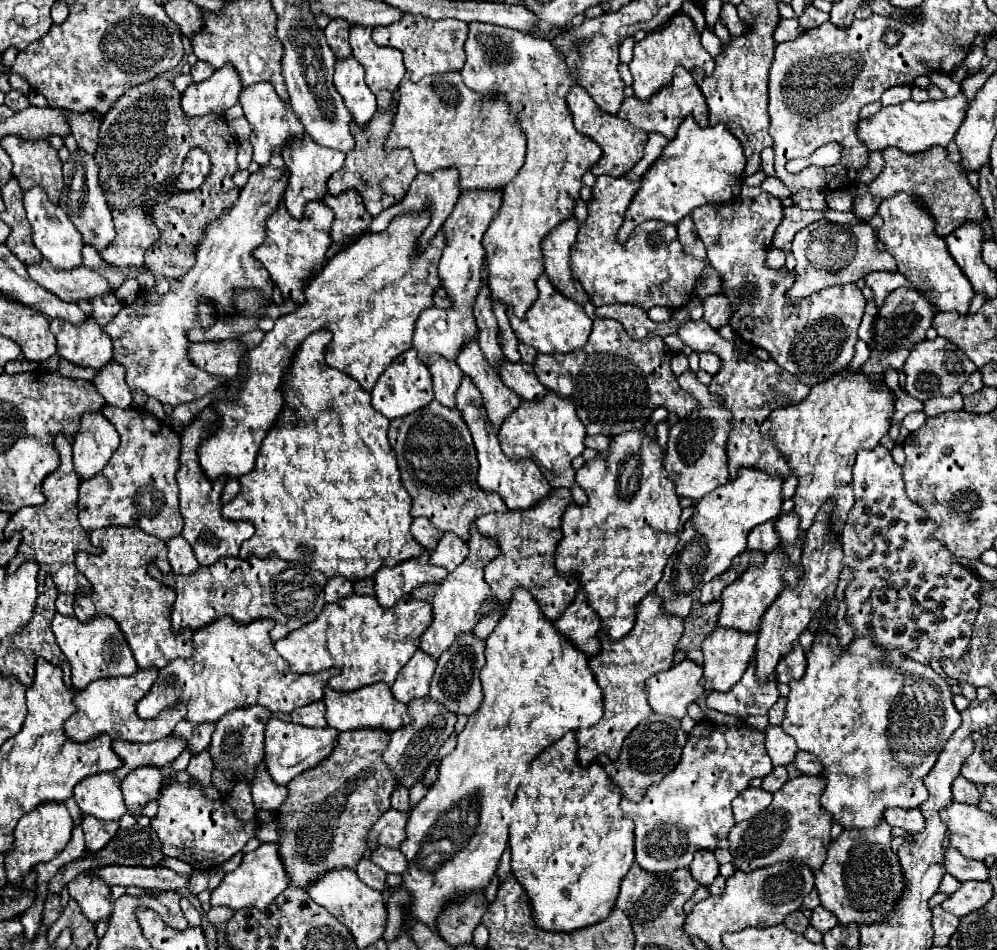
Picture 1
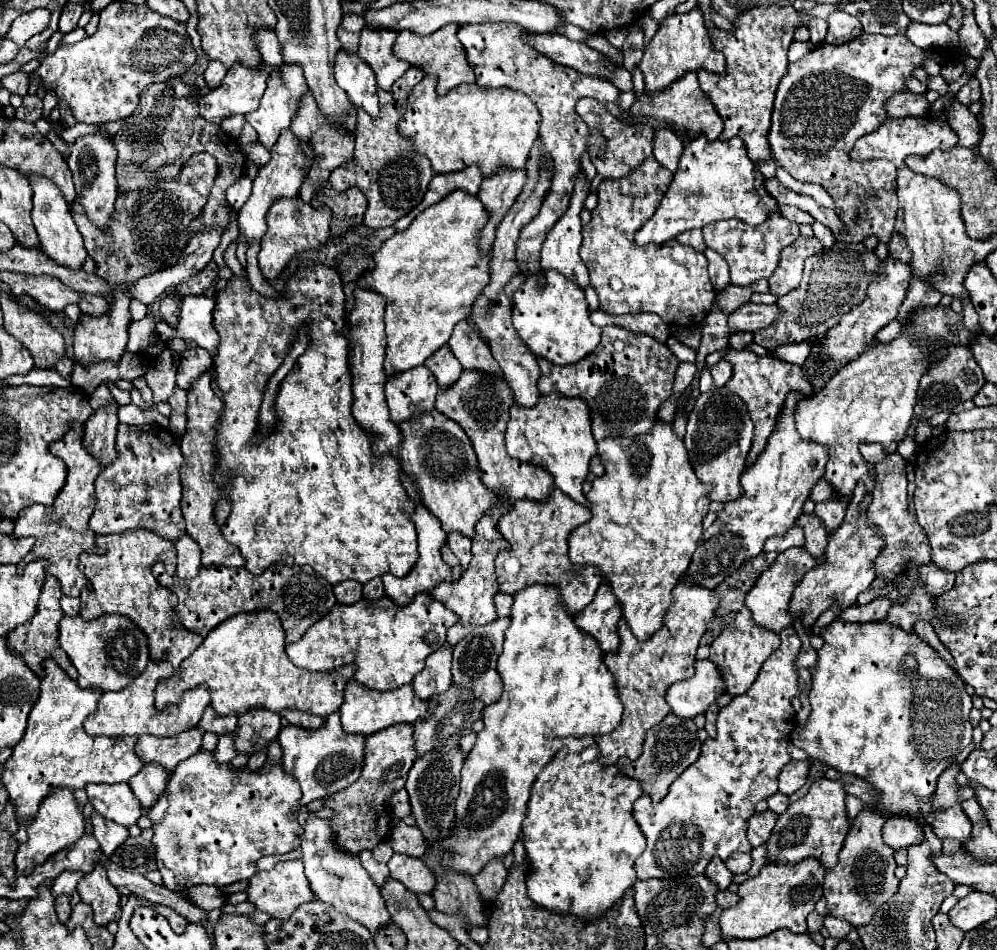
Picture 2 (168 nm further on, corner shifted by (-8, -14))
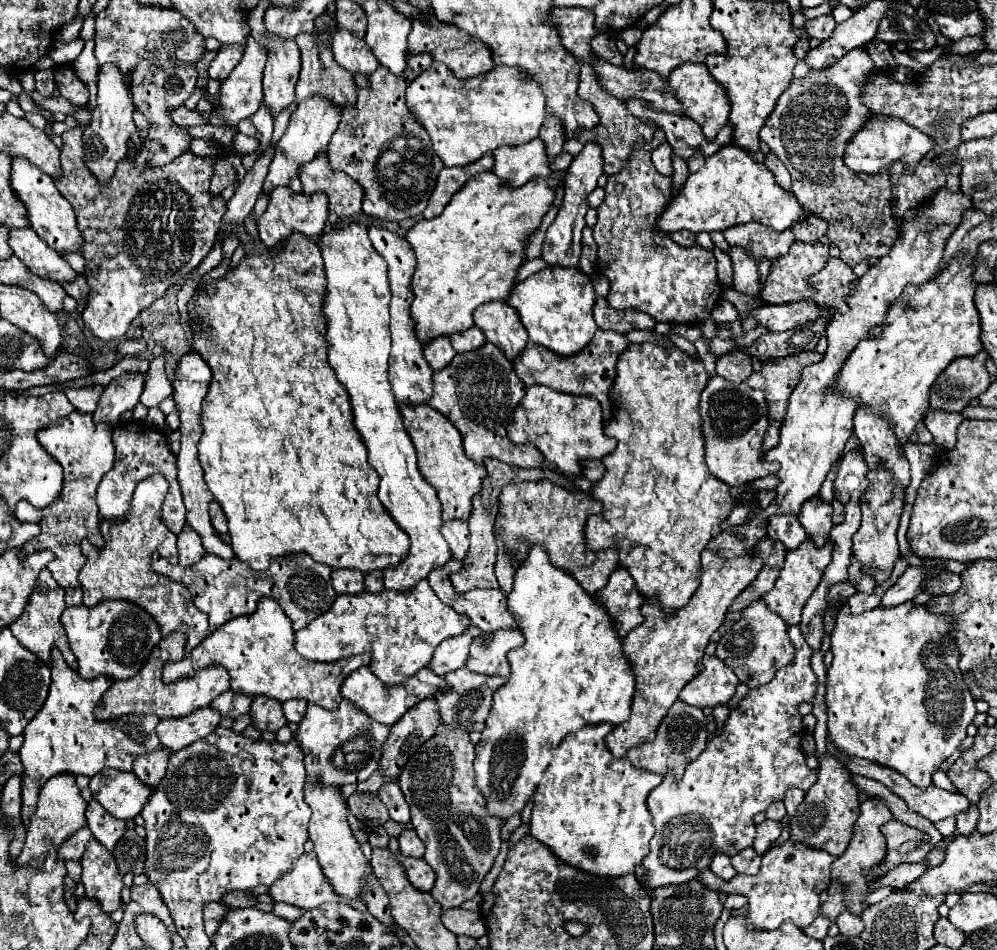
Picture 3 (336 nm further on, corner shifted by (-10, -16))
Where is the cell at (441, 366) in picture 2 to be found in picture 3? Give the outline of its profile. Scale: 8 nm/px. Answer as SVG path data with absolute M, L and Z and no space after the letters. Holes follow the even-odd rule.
M444 336L432 340L424 346L424 358L426 358L426 362L430 364L432 370L446 368L452 362L454 356L456 356L456 350L452 348L450 340L444 338Z

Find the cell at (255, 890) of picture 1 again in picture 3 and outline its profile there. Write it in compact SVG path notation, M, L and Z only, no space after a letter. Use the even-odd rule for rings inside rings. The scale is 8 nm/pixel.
M314 852L302 854L294 862L294 868L290 872L286 872L286 876L282 876L282 880L276 880L270 886L268 894L274 904L286 902L286 904L298 906L302 910L316 908L324 902L348 902L348 904L356 906L358 910L364 910L364 906L360 902L356 904L356 902L350 902L350 900L334 894L334 890L330 888L328 880L324 878L324 874L318 866Z

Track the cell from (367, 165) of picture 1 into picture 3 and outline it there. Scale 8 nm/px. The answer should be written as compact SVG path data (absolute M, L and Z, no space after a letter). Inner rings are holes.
M408 54L406 70L394 76L386 68L378 68L370 76L370 88L358 88L354 108L346 108L338 130L328 144L328 160L332 170L344 172L364 188L362 210L380 220L400 222L422 214L434 190L442 160L434 156L428 132L412 118L406 108L404 92L408 84L432 64L430 54Z

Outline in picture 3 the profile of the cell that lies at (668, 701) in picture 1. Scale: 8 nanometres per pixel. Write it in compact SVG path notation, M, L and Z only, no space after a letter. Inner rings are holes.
M704 656L702 664L704 670L682 688L680 700L696 708L714 708L718 704L726 704L734 696L738 684L734 670L730 670L716 656Z

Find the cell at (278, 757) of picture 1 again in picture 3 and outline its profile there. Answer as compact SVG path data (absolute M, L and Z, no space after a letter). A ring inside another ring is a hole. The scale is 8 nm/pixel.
M342 700L334 712L318 708L316 704L308 704L308 712L294 734L294 740L304 752L306 780L338 788L368 780L378 768L378 758L388 732L388 726L370 720L362 710L358 710L348 700Z

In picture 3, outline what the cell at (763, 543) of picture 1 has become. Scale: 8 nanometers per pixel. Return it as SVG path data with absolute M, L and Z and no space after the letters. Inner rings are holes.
M772 516L768 524L768 538L782 542L788 550L794 550L808 540L808 534L796 516Z

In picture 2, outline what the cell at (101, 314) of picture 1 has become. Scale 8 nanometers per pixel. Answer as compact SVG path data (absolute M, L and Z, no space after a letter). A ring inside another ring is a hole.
M80 294L78 306L84 314L92 314L92 316L100 316L108 310L108 302L102 296L94 296L94 294Z

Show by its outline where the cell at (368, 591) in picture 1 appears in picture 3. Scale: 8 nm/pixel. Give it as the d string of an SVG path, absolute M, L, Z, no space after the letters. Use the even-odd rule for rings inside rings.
M374 570L374 572L366 574L364 586L366 586L366 592L370 592L370 594L380 594L380 592L384 590L384 584L382 584L382 572L380 572L380 570Z

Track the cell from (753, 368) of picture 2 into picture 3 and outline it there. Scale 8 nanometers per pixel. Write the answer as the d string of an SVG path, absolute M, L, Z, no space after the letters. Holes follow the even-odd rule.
M798 352L798 354L792 354L792 356L784 356L784 358L770 358L762 364L762 368L756 372L752 372L744 382L750 386L750 388L758 388L764 392L766 396L766 404L768 404L768 416L770 416L770 426L766 430L766 436L764 436L764 442L762 442L762 452L766 452L766 448L774 448L778 444L778 438L780 438L780 424L784 420L784 414L786 414L786 406L788 406L788 396L792 394L794 386L798 384L798 378L800 378L800 372L804 366L808 366L810 362L818 362L822 358L822 354L816 354L816 352Z

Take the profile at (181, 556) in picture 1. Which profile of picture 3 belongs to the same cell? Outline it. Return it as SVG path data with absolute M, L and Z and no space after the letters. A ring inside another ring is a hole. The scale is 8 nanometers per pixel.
M184 526L184 530L178 534L178 554L180 554L180 566L184 568L194 566L206 554L200 536L190 526Z

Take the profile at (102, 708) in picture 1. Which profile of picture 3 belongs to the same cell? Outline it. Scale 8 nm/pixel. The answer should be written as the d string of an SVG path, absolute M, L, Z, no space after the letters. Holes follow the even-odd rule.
M174 632L170 636L164 636L154 646L154 652L152 652L150 660L144 664L144 668L134 678L114 682L112 688L102 696L102 704L96 706L96 710L94 710L96 720L108 722L108 720L114 720L118 716L128 716L128 714L136 714L136 716L154 714L160 720L184 718L184 716L190 716L192 712L196 712L198 708L206 708L216 696L220 696L224 690L228 690L230 688L230 684L228 684L230 678L228 678L228 672L222 666L204 668L196 676L176 680L174 684L164 684L162 682L162 668L164 668L164 664L166 662L182 660L184 644L186 644L186 634ZM168 648L172 648L172 652Z

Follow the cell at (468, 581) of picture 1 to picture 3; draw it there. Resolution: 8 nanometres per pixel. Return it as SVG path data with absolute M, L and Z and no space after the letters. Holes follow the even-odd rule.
M486 460L486 472L488 472L488 476L484 478L482 490L472 500L474 510L472 510L472 516L468 518L468 524L470 524L470 550L468 550L468 556L464 560L464 568L460 572L456 572L456 574L450 574L450 580L454 584L456 594L466 594L468 590L474 590L474 588L498 588L498 580L494 576L494 564L496 564L494 524L496 524L498 514L500 514L498 496L500 496L500 492L502 492L502 488L506 484L524 482L524 480L540 480L542 478L542 470L514 468L514 466L502 464L498 460Z

